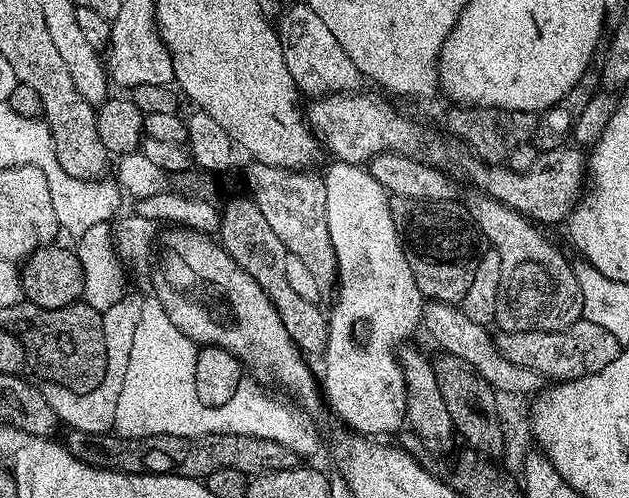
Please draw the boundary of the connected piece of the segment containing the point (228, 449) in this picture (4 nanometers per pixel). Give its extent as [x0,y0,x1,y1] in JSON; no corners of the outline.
[63,430,299,480]

